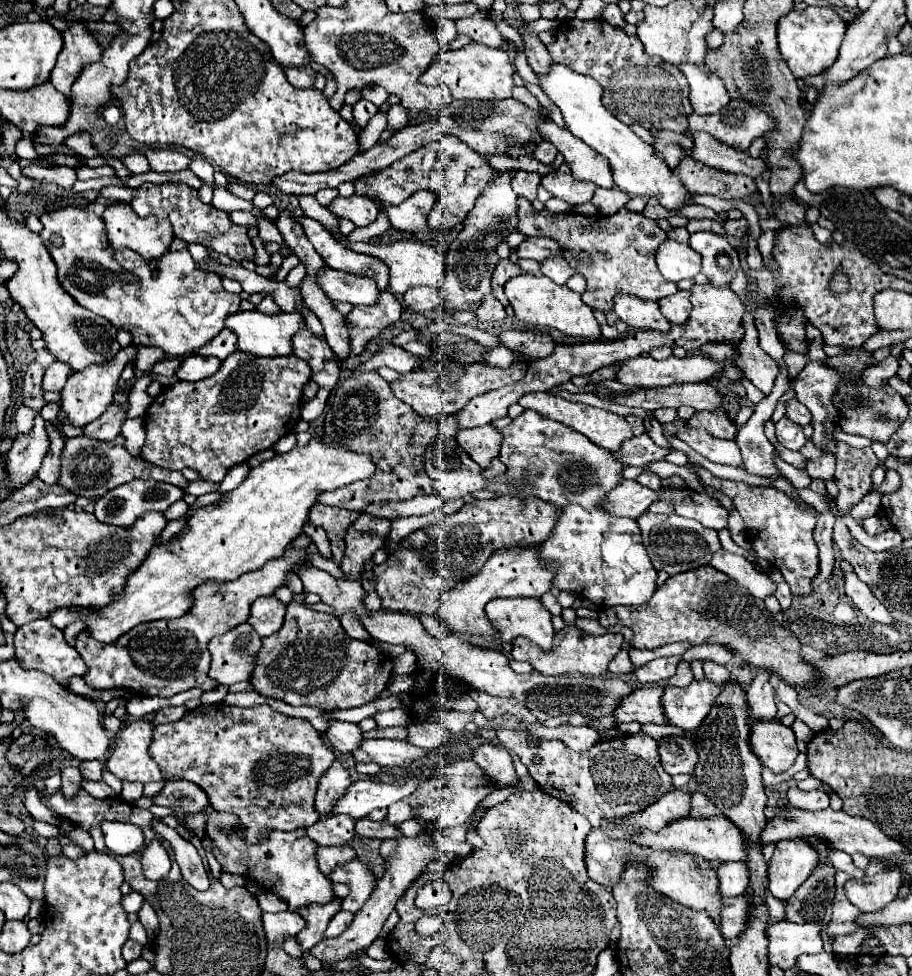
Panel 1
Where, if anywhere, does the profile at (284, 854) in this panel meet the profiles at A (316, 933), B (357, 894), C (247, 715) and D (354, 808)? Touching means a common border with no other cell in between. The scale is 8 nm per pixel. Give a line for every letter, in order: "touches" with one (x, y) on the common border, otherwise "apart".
A: touches (316, 903)
B: touches (330, 879)
C: touches (243, 830)
D: apart

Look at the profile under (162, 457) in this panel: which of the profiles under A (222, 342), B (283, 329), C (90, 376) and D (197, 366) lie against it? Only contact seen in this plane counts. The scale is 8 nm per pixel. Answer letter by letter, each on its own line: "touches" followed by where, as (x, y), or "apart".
A: touches (229, 355)
B: touches (262, 357)
C: apart
D: touches (202, 379)

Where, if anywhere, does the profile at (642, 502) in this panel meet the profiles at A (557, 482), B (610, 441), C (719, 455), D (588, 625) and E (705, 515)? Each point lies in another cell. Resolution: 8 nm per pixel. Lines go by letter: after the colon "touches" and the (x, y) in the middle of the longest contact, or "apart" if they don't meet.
A: touches (608, 511)
B: apart
C: apart
D: apart
E: touches (654, 501)

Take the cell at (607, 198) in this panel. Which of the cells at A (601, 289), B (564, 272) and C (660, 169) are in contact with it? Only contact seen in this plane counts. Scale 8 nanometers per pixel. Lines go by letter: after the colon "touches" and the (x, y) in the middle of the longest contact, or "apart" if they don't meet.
A: touches (610, 215)
B: apart
C: touches (623, 191)

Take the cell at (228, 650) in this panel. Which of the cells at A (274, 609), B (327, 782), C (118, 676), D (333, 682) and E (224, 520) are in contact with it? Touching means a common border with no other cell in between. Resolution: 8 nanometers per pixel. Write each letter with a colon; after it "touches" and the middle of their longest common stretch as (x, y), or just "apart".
A: touches (254, 629)
B: apart
C: touches (211, 654)
D: touches (259, 650)
E: apart

